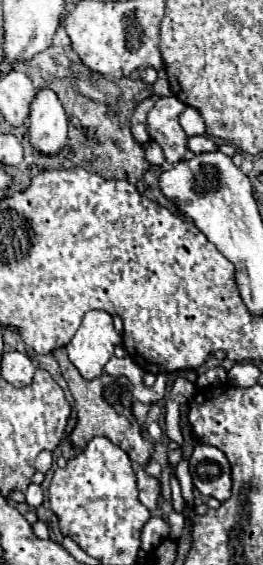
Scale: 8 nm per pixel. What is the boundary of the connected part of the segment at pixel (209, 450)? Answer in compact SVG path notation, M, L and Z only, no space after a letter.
M196 445L190 457L190 475L194 487L202 495L218 501L226 501L230 497L230 463L220 449L212 445Z

